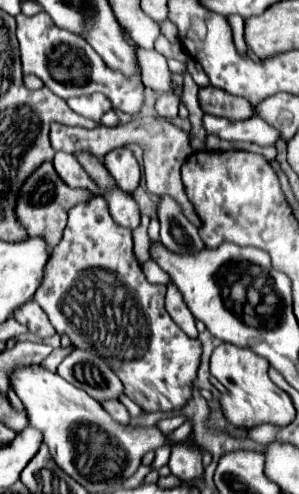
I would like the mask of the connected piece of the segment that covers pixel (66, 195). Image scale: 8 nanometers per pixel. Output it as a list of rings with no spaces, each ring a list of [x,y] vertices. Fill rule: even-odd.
[[[44,162],[40,168],[36,168],[36,172],[32,172],[32,176],[22,184],[20,188],[20,196],[16,200],[16,218],[20,220],[20,224],[26,228],[28,236],[40,236],[46,240],[46,244],[50,248],[54,248],[60,242],[60,236],[66,228],[66,218],[68,218],[68,210],[76,204],[82,204],[84,200],[90,200],[94,194],[90,190],[82,190],[82,188],[68,188],[68,184],[64,184],[64,180],[60,180],[60,176],[56,176],[56,170],[52,168],[52,162]]]

